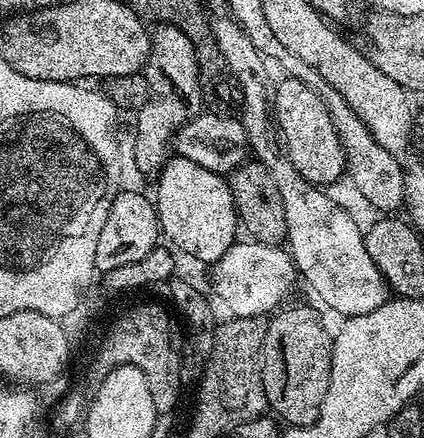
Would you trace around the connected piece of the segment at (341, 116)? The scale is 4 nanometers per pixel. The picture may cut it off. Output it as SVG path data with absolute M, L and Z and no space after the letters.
M316 76L311 88L314 96L326 106L326 112L330 115L330 122L338 134L339 143L342 144L346 176L350 178L357 192L372 207L384 210L383 213L390 214L395 211L394 208L399 209L403 203L403 172L396 158L374 140L364 122L329 82Z

